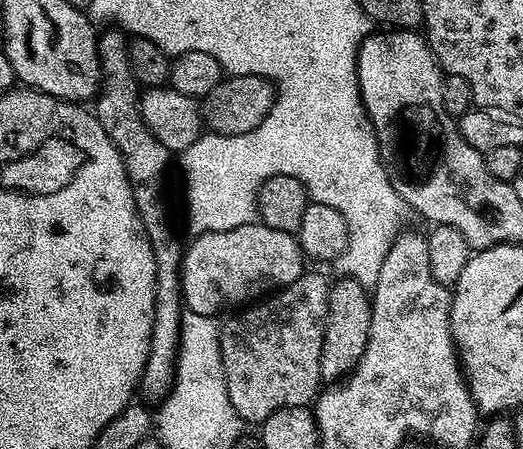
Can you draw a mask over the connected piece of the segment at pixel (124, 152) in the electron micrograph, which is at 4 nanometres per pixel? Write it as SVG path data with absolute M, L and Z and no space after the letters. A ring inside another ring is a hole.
M112 26L109 32L101 31L96 41L96 49L100 55L100 90L95 97L94 115L96 121L106 130L110 142L118 150L118 154L124 163L124 169L128 175L128 181L134 194L136 213L140 216L140 223L144 226L144 232L148 235L150 246L154 250L154 266L156 267L156 301L154 302L154 330L150 334L150 354L144 367L144 373L140 379L138 396L145 405L156 406L167 399L172 389L172 383L176 381L176 354L180 351L180 317L182 315L182 293L180 291L180 266L184 263L184 248L176 236L172 236L172 228L168 225L168 216L164 213L164 204L160 201L160 191L164 188L164 175L168 172L168 160L170 153L154 134L146 126L146 122L140 113L140 98L142 85L134 78L134 70L130 70L130 54L128 53L129 37L119 27Z

